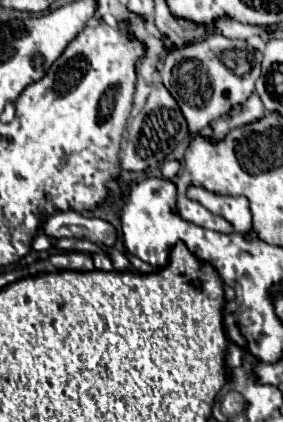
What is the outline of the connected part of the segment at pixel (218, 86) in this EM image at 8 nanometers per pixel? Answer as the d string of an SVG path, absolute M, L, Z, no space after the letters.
M211 34L203 42L171 50L165 58L161 78L173 94L189 124L189 132L199 132L213 120L223 116L231 106L243 104L255 90L255 80L261 74L261 52L253 50L243 40L231 40Z

